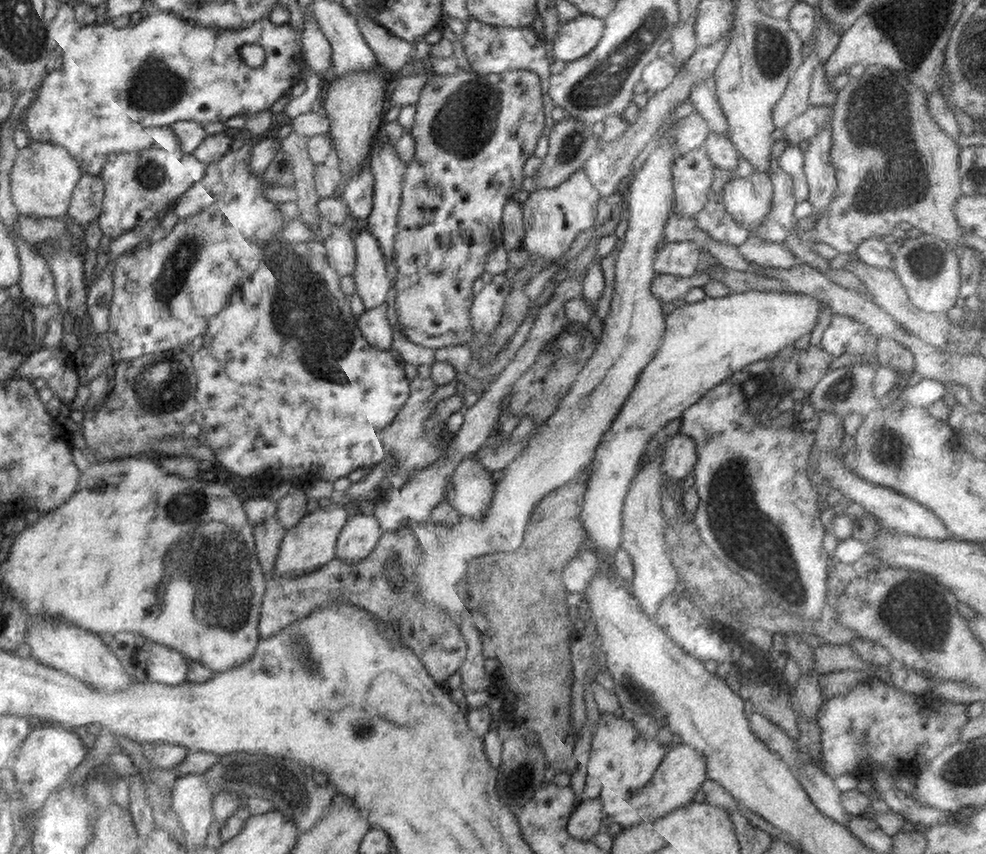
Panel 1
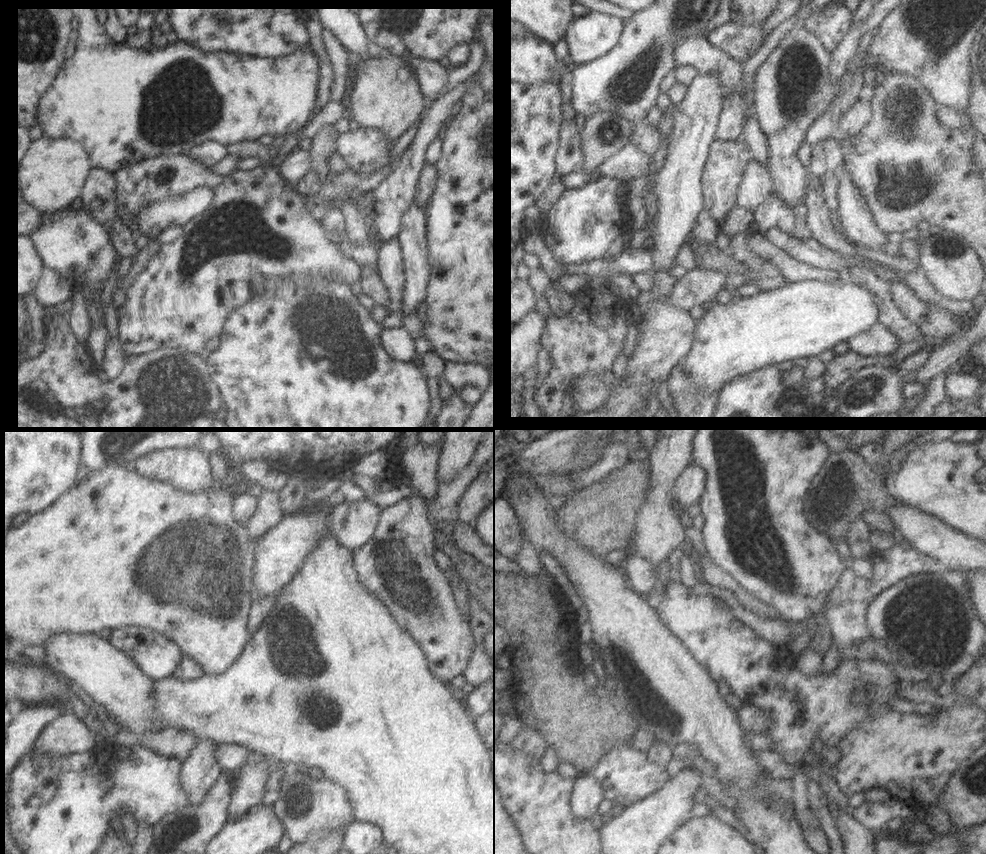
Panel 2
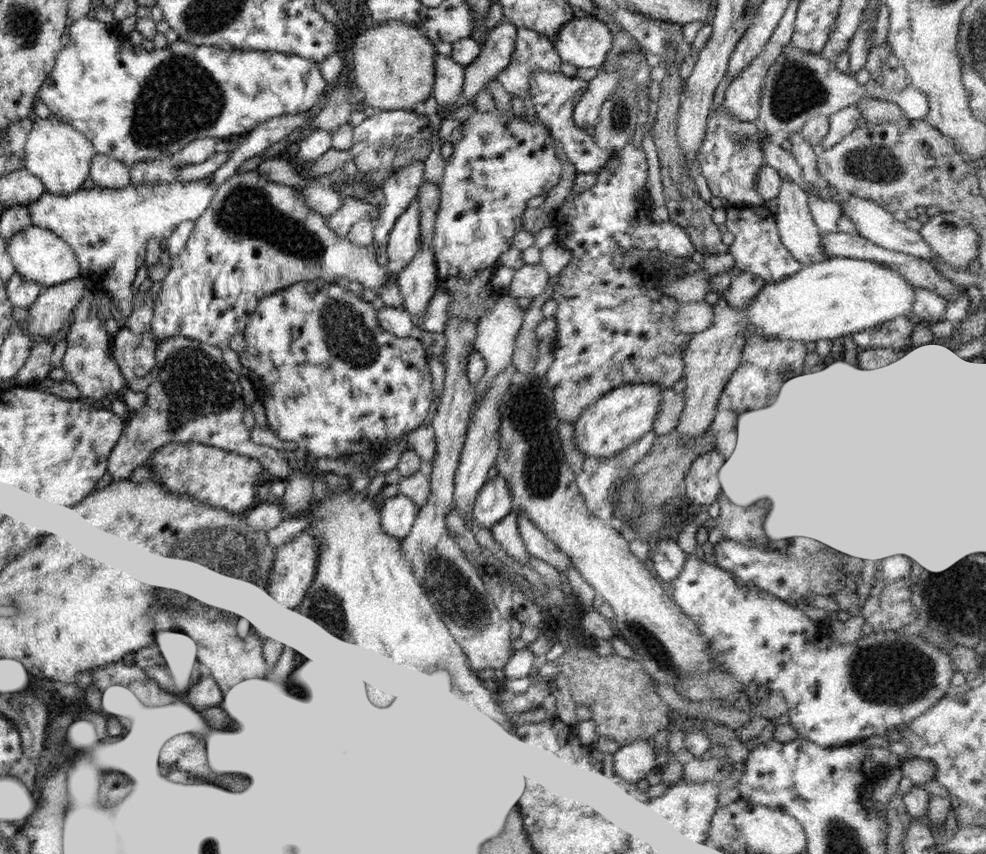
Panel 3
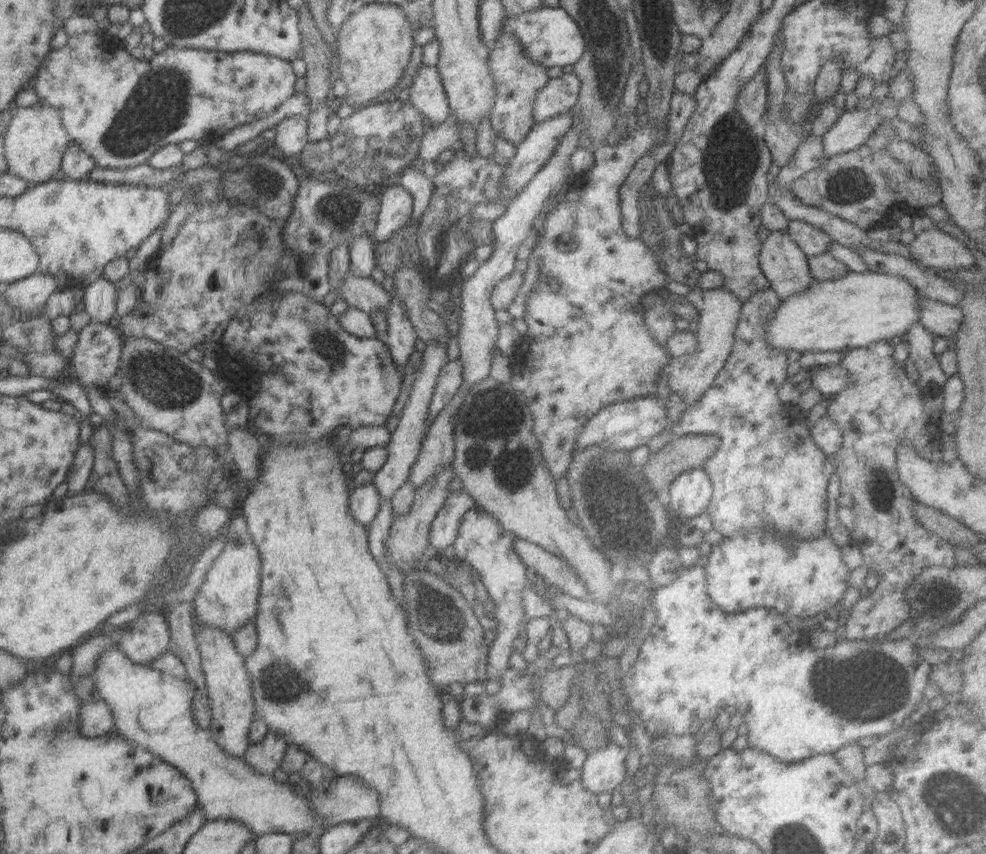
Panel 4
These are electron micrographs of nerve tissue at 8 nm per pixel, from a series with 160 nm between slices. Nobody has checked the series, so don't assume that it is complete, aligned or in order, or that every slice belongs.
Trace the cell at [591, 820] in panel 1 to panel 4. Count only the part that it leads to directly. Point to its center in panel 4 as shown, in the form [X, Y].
[605, 769]

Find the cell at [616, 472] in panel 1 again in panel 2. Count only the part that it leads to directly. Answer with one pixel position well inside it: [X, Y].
[804, 318]

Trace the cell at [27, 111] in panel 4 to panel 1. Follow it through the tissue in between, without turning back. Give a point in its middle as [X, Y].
[45, 177]

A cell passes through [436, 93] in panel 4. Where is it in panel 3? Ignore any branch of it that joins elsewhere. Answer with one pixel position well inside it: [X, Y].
[449, 80]

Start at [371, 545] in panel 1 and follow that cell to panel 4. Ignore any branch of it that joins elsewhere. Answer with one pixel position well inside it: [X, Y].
[364, 501]

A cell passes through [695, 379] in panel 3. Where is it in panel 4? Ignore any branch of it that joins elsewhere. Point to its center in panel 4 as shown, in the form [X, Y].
[690, 376]

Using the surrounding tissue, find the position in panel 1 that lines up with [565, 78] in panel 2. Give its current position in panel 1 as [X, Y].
[540, 77]

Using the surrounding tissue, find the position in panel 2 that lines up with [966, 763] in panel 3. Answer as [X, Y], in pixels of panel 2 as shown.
[922, 785]

